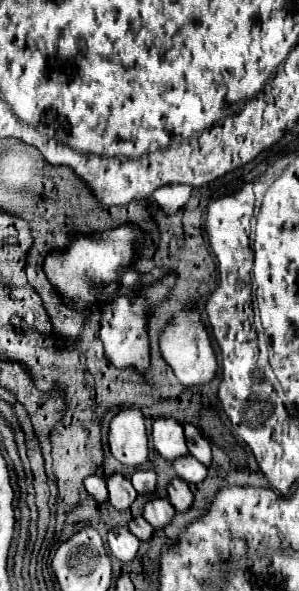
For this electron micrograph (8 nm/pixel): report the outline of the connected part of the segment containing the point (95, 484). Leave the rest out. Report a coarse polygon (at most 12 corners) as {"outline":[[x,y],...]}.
{"outline":[[85,478],[85,490],[99,502],[107,500],[105,478]]}

